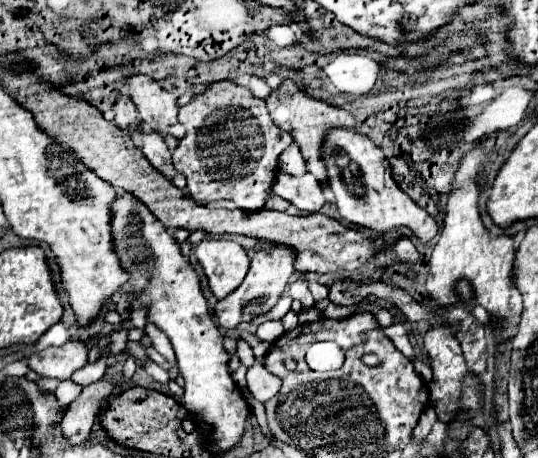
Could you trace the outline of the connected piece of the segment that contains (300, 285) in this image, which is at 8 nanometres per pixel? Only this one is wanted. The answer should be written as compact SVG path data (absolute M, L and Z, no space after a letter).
M296 272L294 280L292 280L290 288L288 288L288 294L290 294L290 296L296 296L296 300L300 300L302 308L310 308L310 306L314 306L314 298L312 298L308 286L310 286L310 282L306 280L304 272Z

